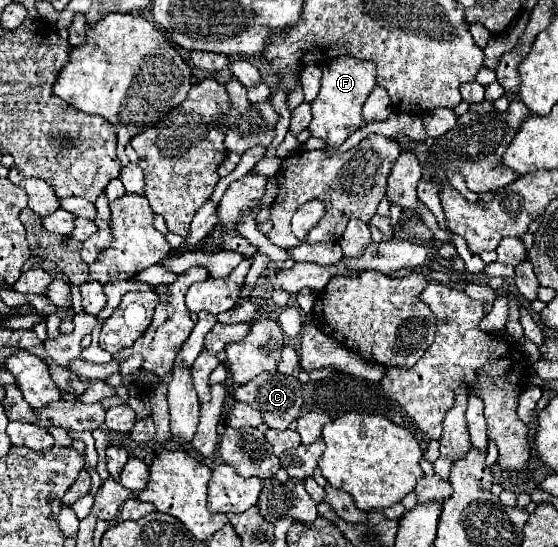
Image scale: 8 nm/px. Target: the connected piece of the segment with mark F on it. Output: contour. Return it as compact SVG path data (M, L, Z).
M340 56L324 64L322 86L312 100L312 122L308 126L310 136L324 140L328 146L338 148L354 130L362 126L362 106L376 86L376 68L368 60L356 60L354 56Z

